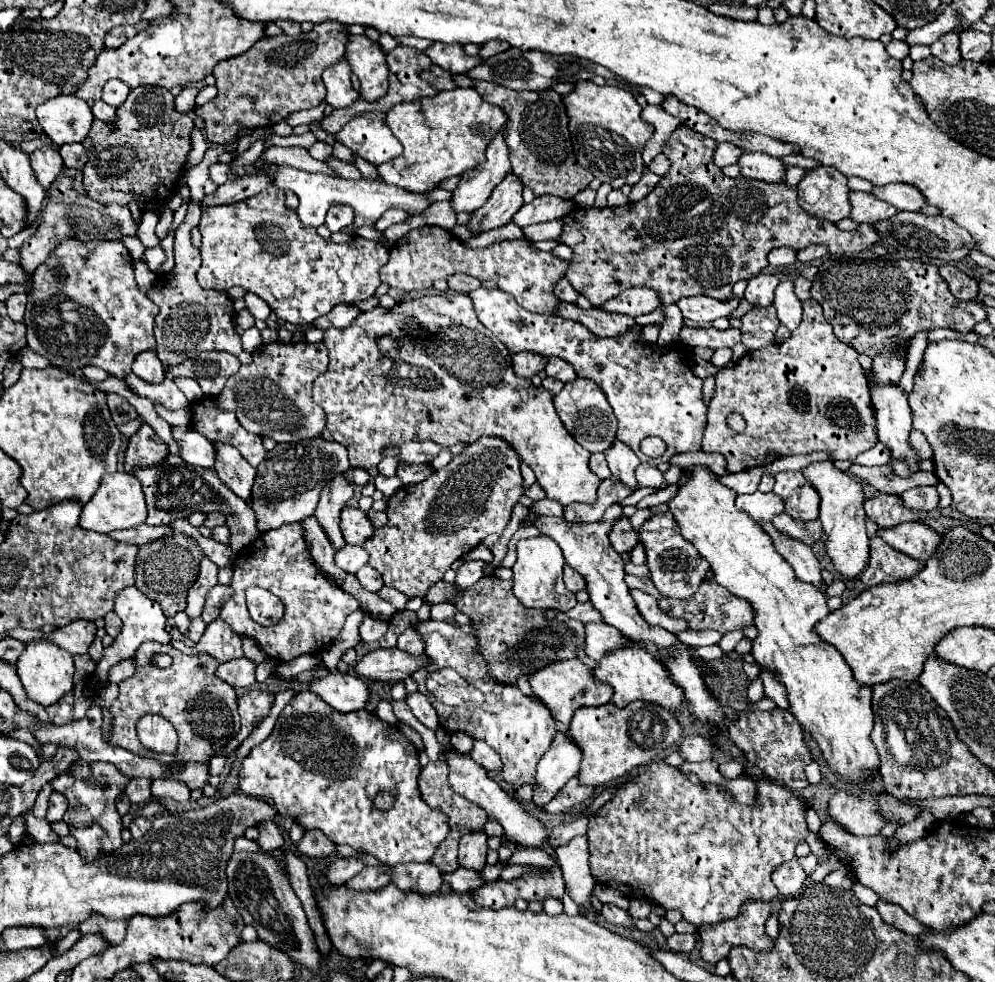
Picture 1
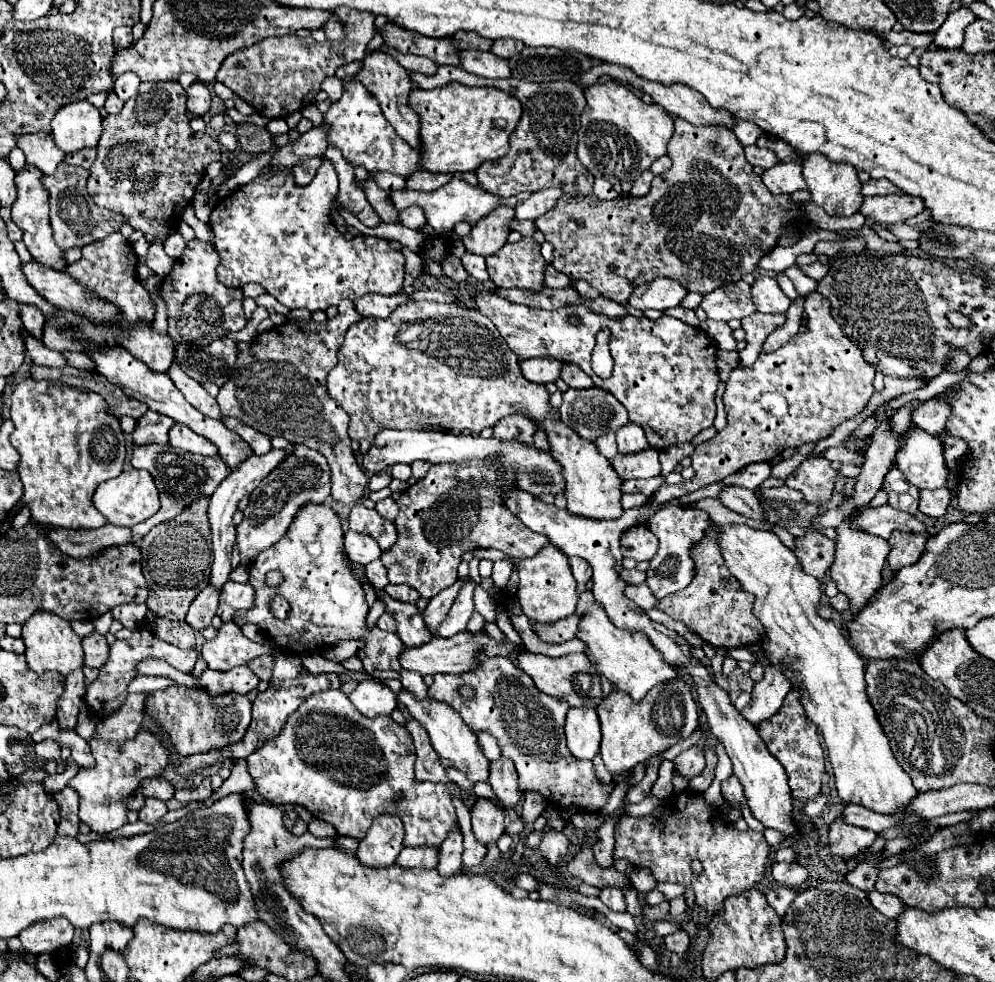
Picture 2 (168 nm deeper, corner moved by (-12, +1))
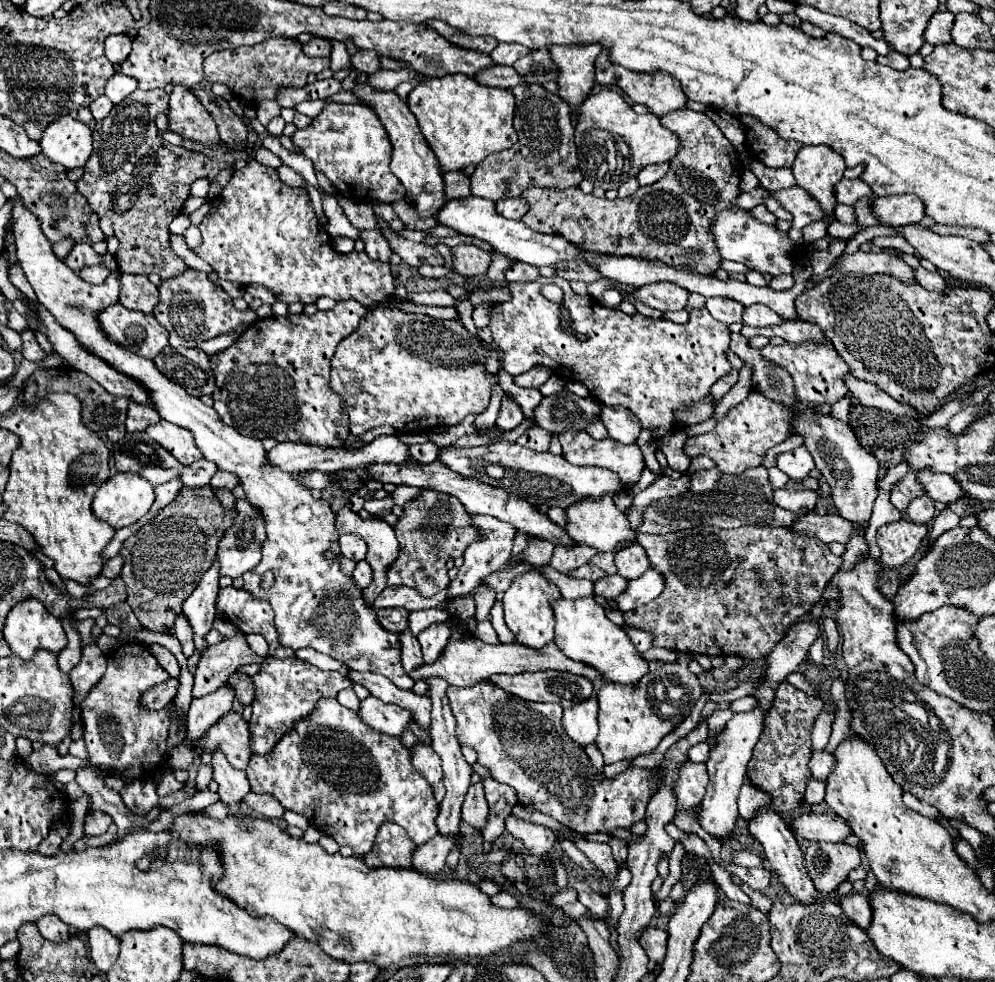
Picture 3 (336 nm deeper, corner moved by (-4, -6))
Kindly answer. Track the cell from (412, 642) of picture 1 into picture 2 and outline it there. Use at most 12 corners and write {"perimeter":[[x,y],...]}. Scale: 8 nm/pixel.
{"perimeter":[[472,577],[458,579],[450,589],[430,599],[424,621],[432,633],[444,621],[462,585]]}

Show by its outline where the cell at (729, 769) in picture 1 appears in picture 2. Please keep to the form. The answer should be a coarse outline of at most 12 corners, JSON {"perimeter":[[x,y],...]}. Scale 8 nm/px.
{"perimeter":[[734,775],[722,781],[722,797],[730,805],[744,805],[742,785]]}

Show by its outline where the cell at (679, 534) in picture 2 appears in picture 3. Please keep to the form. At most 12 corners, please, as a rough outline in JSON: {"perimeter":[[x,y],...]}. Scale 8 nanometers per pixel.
{"perimeter":[[654,566],[630,580],[616,598],[628,612],[648,604],[664,590],[664,576]]}

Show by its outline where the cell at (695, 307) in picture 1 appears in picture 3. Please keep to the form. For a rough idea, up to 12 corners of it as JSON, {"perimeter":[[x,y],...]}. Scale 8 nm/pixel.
{"perimeter":[[708,298],[706,310],[718,322],[742,322],[744,306],[732,298]]}

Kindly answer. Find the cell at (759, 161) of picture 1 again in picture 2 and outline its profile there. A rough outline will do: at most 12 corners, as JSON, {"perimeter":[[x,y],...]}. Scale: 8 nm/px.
{"perimeter":[[778,163],[762,175],[772,195],[806,189],[802,165]]}

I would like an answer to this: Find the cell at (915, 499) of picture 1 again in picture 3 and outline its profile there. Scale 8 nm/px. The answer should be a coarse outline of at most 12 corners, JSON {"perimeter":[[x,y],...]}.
{"perimeter":[[918,496],[906,510],[908,520],[930,524],[936,516],[934,500]]}

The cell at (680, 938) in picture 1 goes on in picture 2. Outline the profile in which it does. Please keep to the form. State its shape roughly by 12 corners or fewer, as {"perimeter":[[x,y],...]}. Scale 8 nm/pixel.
{"perimeter":[[686,931],[664,937],[668,951],[682,955],[690,947]]}

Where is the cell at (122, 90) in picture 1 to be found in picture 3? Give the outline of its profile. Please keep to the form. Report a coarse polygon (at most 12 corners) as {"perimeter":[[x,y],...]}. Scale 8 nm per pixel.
{"perimeter":[[118,72],[106,84],[106,96],[120,104],[136,80]]}

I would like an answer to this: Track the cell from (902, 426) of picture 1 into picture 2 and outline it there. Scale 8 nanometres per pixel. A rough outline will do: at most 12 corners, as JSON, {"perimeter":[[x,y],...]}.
{"perimeter":[[916,425],[896,465],[918,489],[948,485],[942,443]]}

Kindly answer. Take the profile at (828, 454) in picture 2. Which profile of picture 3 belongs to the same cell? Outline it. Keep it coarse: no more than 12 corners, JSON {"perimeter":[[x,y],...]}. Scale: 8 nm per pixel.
{"perimeter":[[804,446],[780,454],[776,466],[792,480],[816,468]]}

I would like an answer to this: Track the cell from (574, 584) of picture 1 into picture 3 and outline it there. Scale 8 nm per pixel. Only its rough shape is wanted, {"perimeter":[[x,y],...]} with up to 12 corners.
{"perimeter":[[554,548],[550,566],[562,574],[588,564],[594,548]]}

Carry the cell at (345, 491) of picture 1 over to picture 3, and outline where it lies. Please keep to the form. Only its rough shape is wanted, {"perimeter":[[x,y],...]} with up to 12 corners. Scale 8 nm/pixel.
{"perimeter":[[366,314],[256,320],[210,356],[214,410],[256,440],[344,448],[330,358]]}

